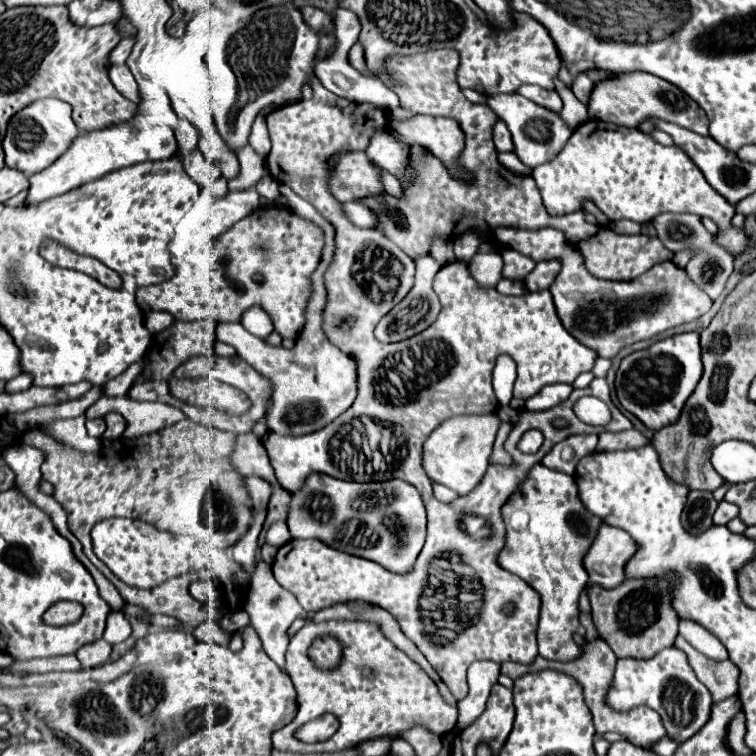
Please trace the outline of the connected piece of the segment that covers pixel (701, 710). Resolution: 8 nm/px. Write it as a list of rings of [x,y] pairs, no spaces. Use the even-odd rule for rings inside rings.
[[[670,646],[650,660],[620,658],[616,662],[614,678],[606,694],[606,704],[616,712],[630,712],[638,706],[656,710],[666,728],[666,736],[676,744],[682,744],[708,722],[712,696],[708,688],[696,678],[684,652],[680,652],[676,646]]]

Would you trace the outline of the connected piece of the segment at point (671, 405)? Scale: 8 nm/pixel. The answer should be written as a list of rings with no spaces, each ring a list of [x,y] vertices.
[[[676,334],[622,360],[616,374],[616,396],[624,410],[636,414],[648,428],[660,430],[678,420],[702,372],[704,366],[700,360],[700,334]]]

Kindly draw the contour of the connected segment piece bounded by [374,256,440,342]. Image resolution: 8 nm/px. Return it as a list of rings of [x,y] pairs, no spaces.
[[[420,256],[420,260],[416,262],[416,282],[412,286],[412,290],[406,294],[406,298],[396,304],[376,326],[374,334],[380,342],[400,342],[406,338],[412,338],[416,334],[420,334],[422,330],[426,330],[438,316],[440,312],[440,302],[432,290],[432,280],[436,274],[436,260],[432,256]]]

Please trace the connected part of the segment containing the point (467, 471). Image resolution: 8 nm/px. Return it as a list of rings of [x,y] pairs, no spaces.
[[[498,414],[456,416],[440,424],[424,442],[424,468],[428,476],[434,482],[452,488],[456,494],[466,496],[466,492],[478,486],[478,480],[482,480],[484,472],[488,470],[492,444],[496,440],[496,432],[500,424],[502,424],[502,418]]]

